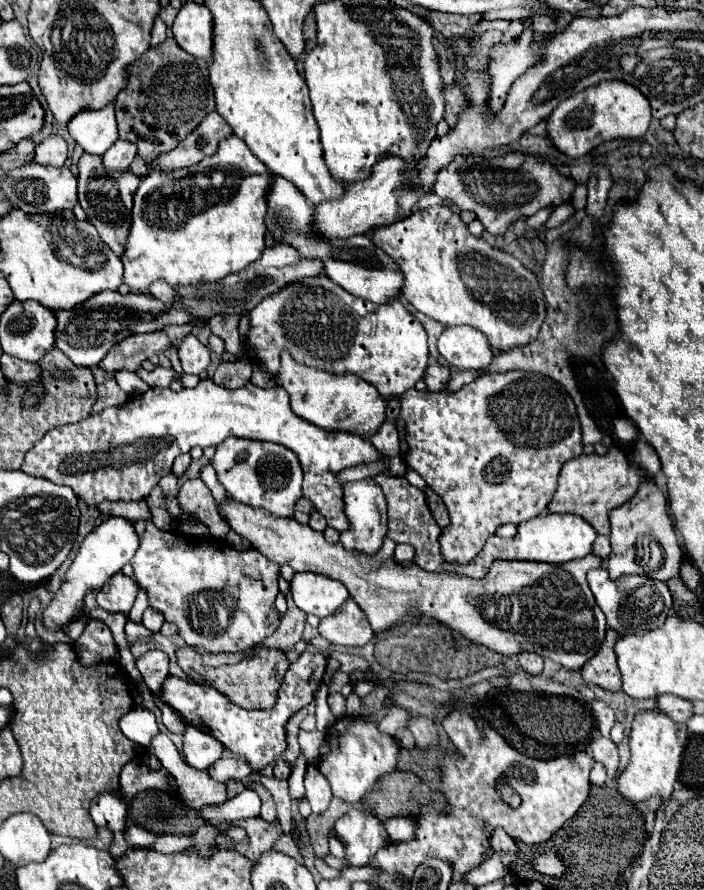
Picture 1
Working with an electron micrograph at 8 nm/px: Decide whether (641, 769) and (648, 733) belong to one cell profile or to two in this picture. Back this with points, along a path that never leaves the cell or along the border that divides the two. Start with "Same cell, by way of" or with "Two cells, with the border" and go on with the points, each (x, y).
Same cell, by way of (646, 751)

